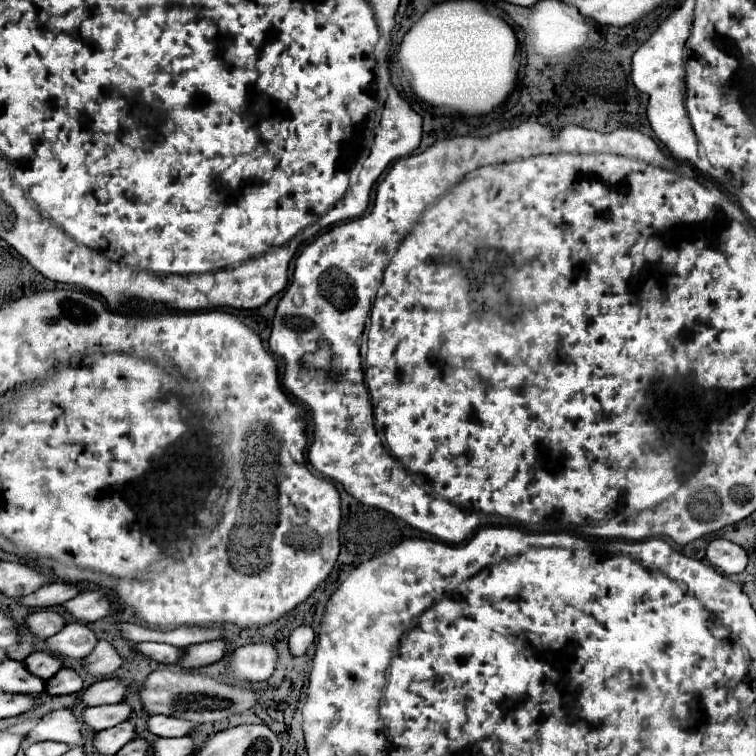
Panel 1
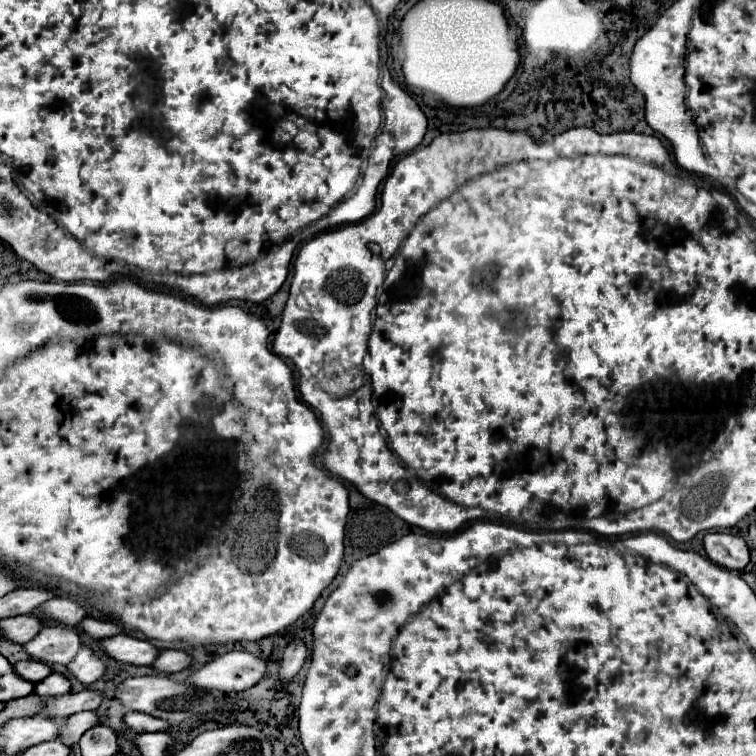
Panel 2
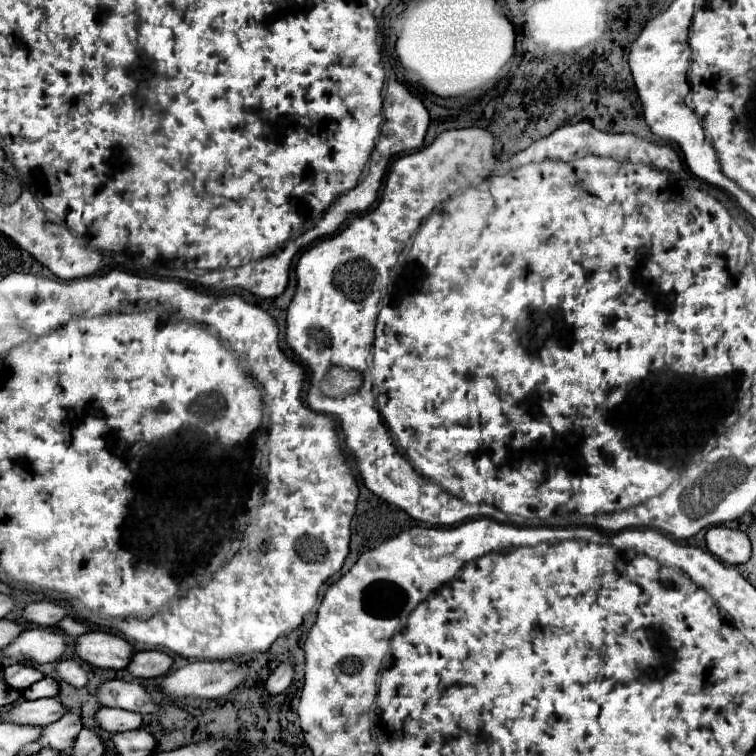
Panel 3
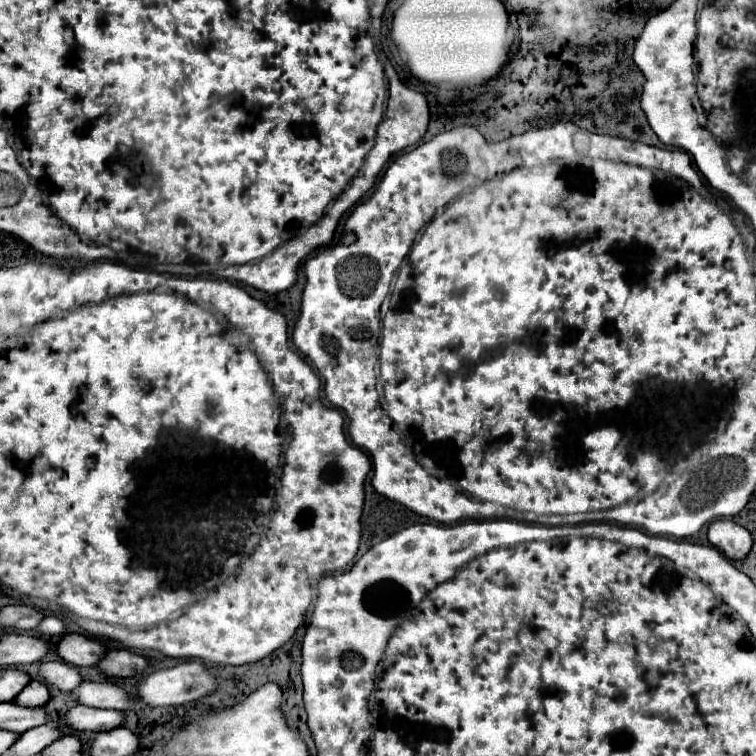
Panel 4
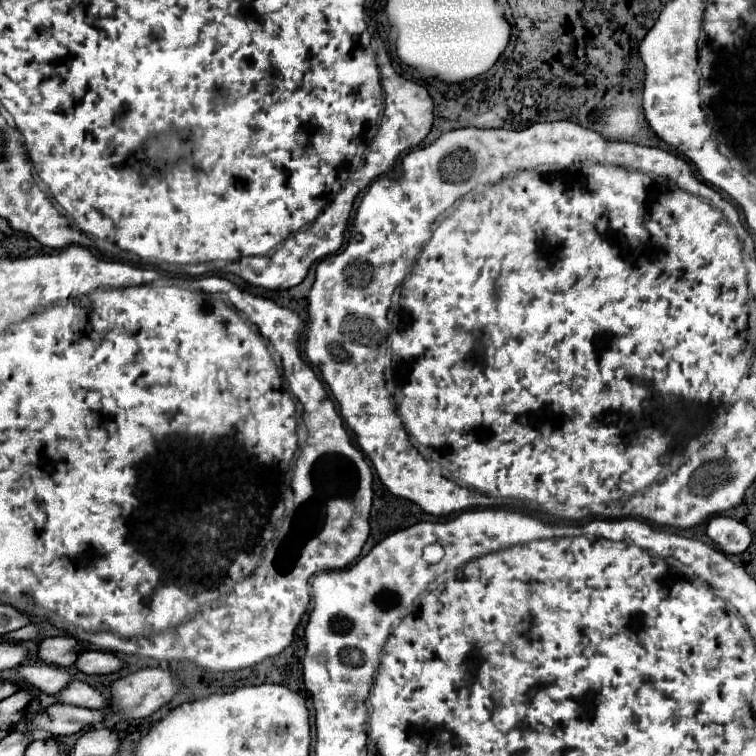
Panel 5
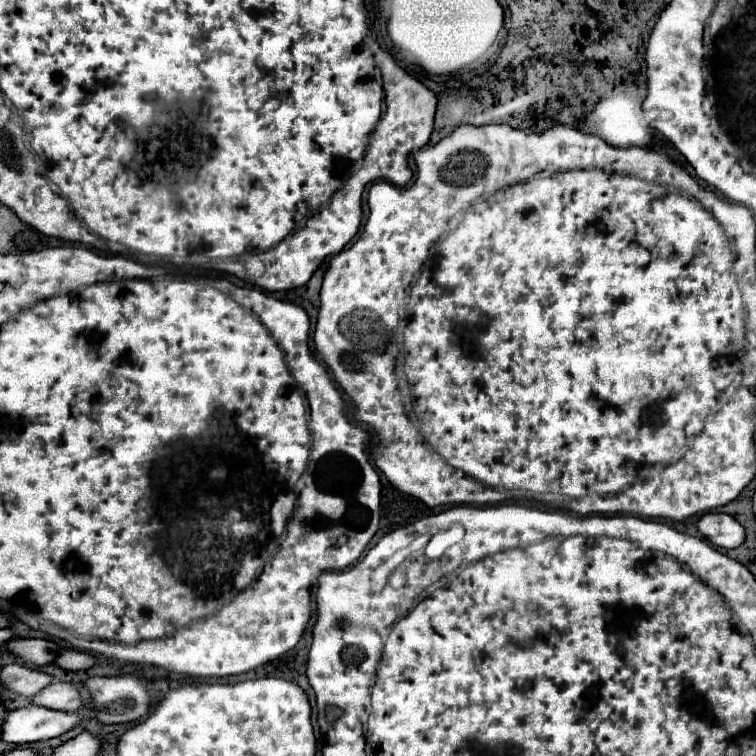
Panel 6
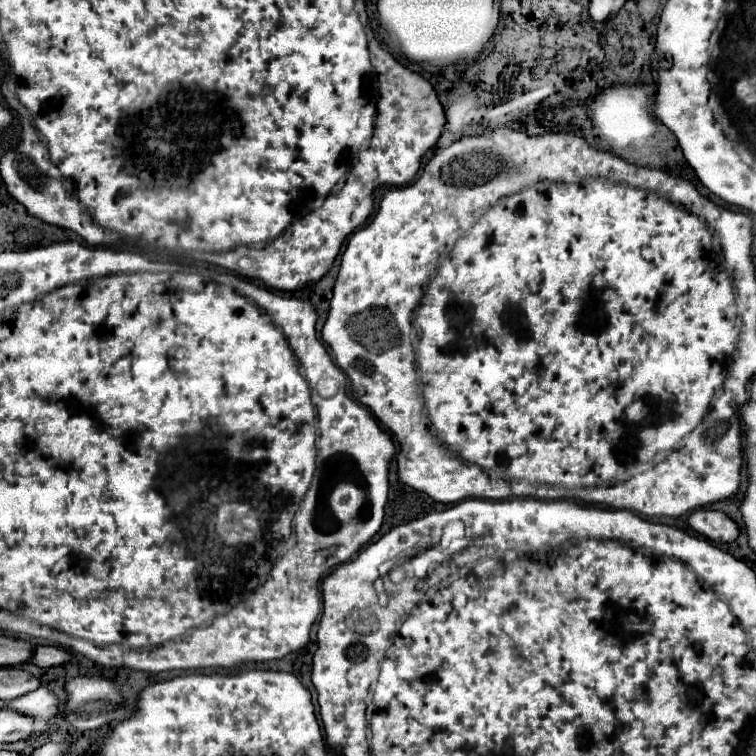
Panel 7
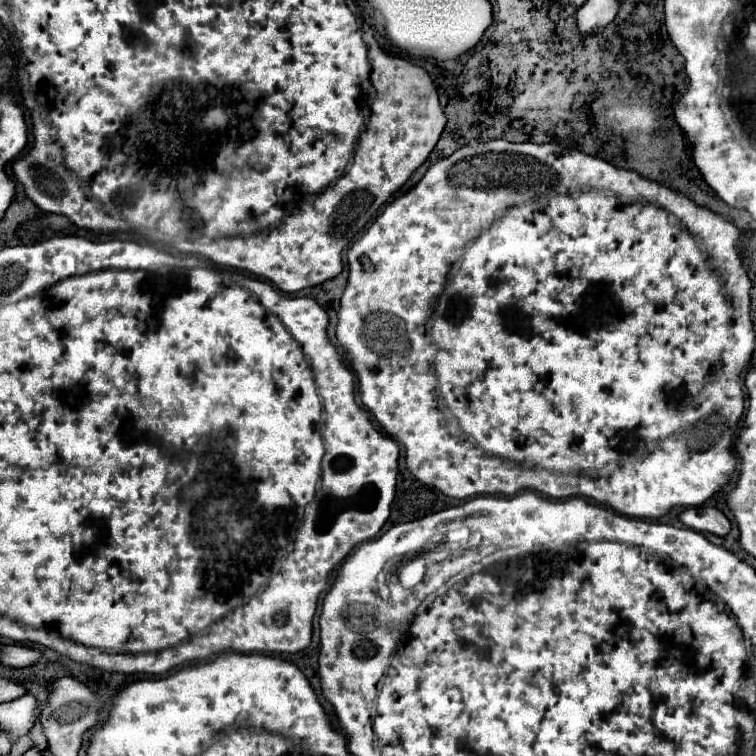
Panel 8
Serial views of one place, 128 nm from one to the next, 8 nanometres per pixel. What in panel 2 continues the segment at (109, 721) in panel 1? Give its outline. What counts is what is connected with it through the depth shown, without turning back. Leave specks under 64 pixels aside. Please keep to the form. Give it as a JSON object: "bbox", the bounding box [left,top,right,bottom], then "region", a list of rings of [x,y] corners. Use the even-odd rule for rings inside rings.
{"bbox":[58,712,98,748],"region":[[[78,712],[78,714],[72,714],[68,716],[62,724],[60,724],[60,734],[58,734],[58,740],[62,744],[66,744],[68,748],[72,748],[74,744],[78,744],[80,736],[90,728],[90,726],[96,726],[98,724],[98,718],[94,712]]]}

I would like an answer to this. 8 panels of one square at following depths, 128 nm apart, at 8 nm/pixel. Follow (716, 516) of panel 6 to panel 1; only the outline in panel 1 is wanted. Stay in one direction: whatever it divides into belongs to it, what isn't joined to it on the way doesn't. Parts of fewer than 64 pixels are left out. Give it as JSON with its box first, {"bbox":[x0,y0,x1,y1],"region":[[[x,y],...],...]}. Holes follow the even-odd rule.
{"bbox":[706,538,748,574],"region":[[[724,538],[710,540],[710,544],[706,548],[706,560],[722,574],[738,574],[748,564],[746,550]]]}

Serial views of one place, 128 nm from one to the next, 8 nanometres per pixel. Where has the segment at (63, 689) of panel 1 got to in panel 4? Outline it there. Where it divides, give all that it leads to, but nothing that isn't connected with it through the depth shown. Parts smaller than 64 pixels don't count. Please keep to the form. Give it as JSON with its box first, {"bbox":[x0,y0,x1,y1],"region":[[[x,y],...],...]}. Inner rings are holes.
{"bbox":[14,680,50,708],"region":[[[32,680],[16,698],[14,704],[24,706],[24,708],[36,708],[36,706],[44,706],[48,702],[50,694],[48,694],[48,686],[44,682]]]}

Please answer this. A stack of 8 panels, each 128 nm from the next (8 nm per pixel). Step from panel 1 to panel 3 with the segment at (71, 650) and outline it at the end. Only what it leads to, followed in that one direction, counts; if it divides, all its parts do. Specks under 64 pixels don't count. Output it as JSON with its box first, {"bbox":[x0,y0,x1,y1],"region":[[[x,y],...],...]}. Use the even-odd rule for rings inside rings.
{"bbox":[2,628,66,664],"region":[[[32,628],[24,630],[10,646],[2,648],[6,658],[24,664],[44,664],[58,662],[66,650],[64,636],[52,628]]]}

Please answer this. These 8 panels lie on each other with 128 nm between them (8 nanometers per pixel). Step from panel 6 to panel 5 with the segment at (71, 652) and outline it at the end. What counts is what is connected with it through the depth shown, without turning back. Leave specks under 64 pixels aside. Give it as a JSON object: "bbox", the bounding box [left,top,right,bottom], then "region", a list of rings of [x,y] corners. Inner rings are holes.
{"bbox":[74,650,122,674],"region":[[[84,650],[84,654],[78,654],[74,668],[84,674],[110,674],[122,668],[122,660],[118,660],[112,652]]]}

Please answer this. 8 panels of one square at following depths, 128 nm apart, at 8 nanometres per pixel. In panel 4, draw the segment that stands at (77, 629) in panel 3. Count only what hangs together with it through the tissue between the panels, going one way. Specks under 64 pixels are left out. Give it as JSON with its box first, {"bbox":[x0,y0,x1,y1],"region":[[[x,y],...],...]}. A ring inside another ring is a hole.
{"bbox":[36,616,64,636],"region":[[[44,616],[44,620],[38,624],[36,632],[40,636],[62,636],[64,634],[64,624],[56,616]]]}

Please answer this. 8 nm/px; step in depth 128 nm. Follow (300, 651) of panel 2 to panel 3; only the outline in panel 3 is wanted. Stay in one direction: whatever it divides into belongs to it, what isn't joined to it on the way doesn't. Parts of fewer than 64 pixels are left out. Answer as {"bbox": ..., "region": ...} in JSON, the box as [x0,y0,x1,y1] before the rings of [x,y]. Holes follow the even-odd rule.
{"bbox":[266,664,294,696],"region":[[[290,664],[278,666],[278,668],[270,674],[270,678],[266,680],[266,692],[272,694],[272,696],[284,692],[284,690],[292,684],[292,674],[294,674],[294,670],[292,670]]]}

